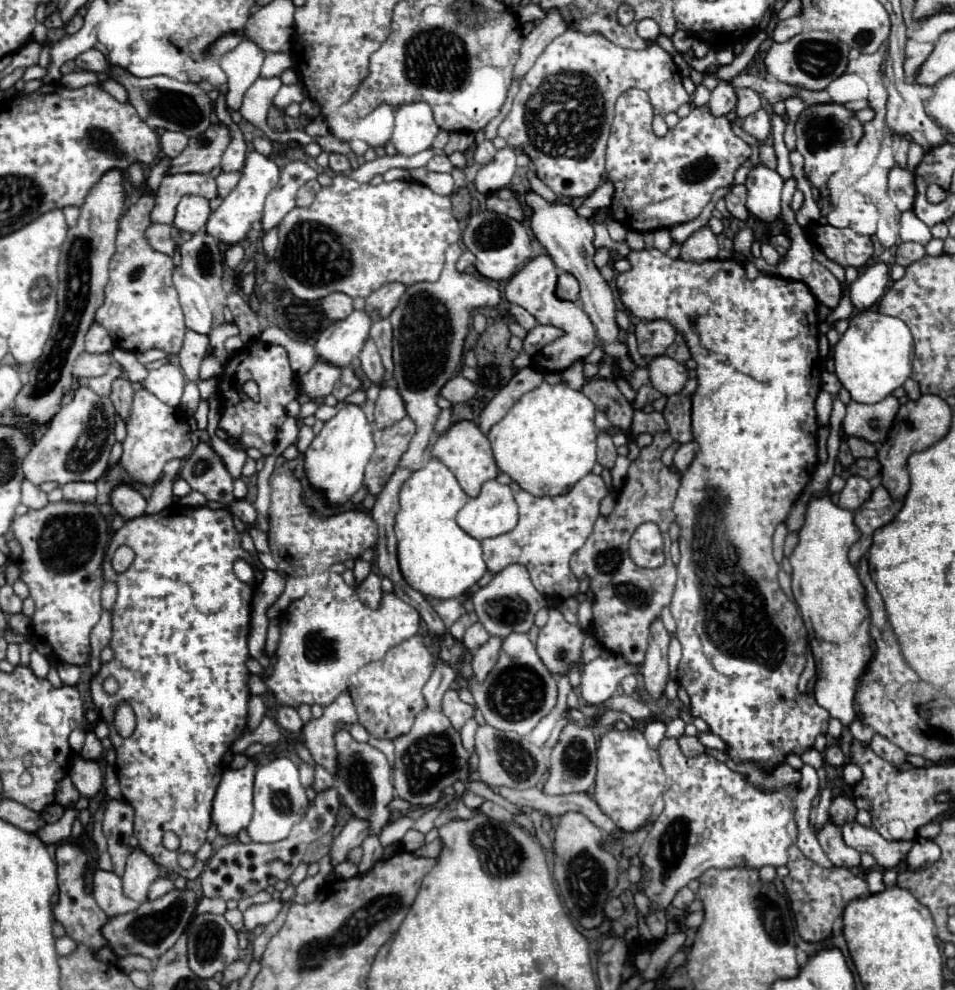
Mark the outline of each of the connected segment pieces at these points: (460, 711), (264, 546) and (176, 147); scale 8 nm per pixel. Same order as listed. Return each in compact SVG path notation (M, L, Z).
M448 690L444 694L443 702L443 713L449 718L455 729L461 729L465 725L465 721L473 717L473 707L460 700L458 691Z
M254 526L250 527L248 532L253 538L256 551L262 552L262 553L267 553L270 551L268 538L265 533L261 532L258 528Z
M163 131L161 137L159 137L159 143L161 143L161 151L165 157L177 157L185 145L187 145L187 137L183 133L177 133L177 131Z

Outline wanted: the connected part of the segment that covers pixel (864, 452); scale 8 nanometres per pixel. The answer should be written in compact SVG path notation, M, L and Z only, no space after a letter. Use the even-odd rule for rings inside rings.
M849 437L847 443L849 443L849 449L851 449L851 453L853 453L855 459L859 459L859 457L867 457L867 459L871 459L871 457L875 457L875 453L877 453L875 445L873 445L873 443L867 443L865 439Z

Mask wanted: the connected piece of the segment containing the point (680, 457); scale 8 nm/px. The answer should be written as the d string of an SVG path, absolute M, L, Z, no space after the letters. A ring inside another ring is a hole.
M689 441L689 443L681 445L681 447L677 449L677 453L675 453L675 461L673 461L675 469L677 469L677 471L685 471L685 469L689 467L689 463L693 461L695 453L697 453L697 443L695 443L695 441Z

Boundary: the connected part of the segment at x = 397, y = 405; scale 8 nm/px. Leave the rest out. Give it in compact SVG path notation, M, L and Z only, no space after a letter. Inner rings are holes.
M387 385L381 389L379 399L375 403L375 427L383 429L387 425L393 425L395 421L403 419L407 415L405 403L401 395L397 393L395 385Z

